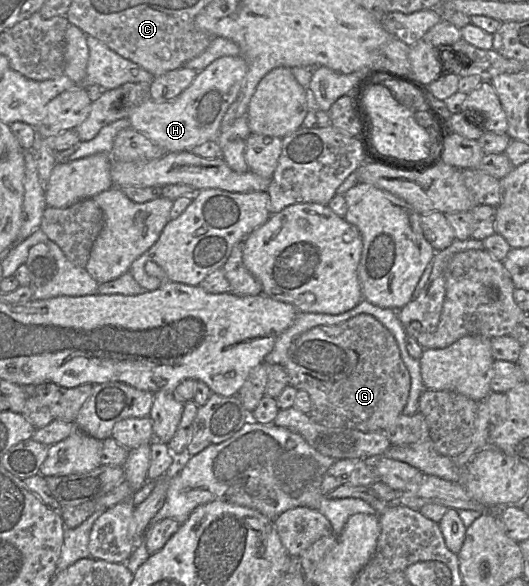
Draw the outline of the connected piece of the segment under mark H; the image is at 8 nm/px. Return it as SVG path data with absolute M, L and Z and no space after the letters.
M241 55L220 57L204 70L199 71L190 86L177 97L167 102L156 102L149 98L136 106L128 117L131 127L159 145L166 153L191 151L197 145L214 140L220 132L221 121L225 113L240 93L247 70L247 63Z

